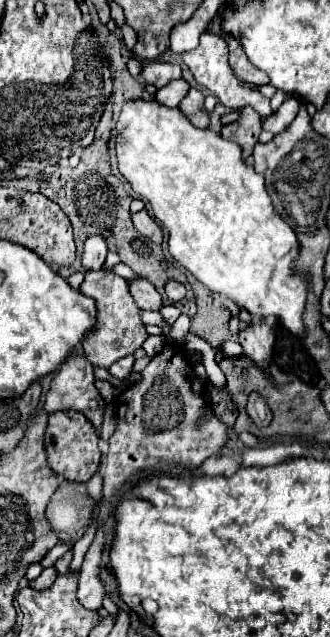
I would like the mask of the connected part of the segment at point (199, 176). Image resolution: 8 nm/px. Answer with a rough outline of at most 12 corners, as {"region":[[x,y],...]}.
{"region":[[128,100],[116,158],[172,258],[304,336],[300,244],[236,142]]}

